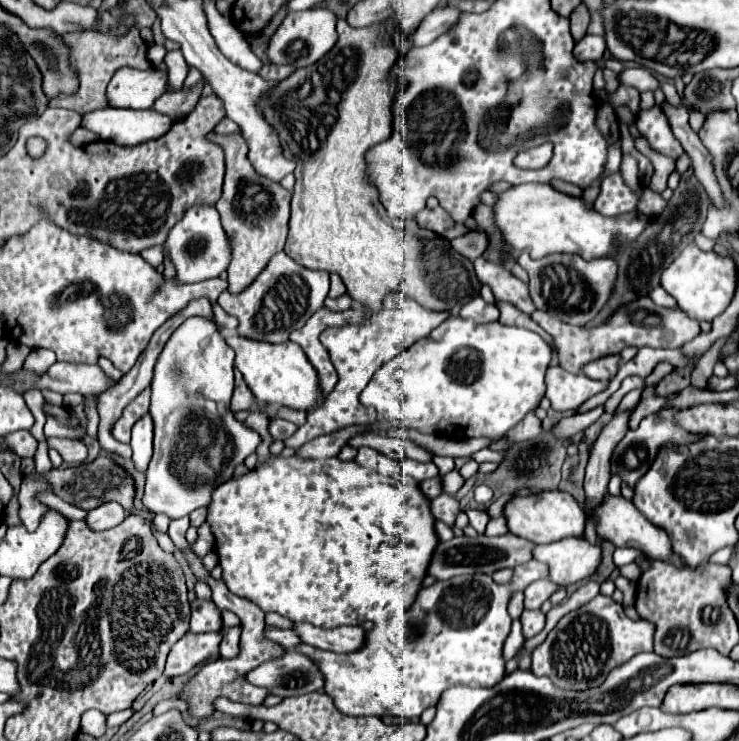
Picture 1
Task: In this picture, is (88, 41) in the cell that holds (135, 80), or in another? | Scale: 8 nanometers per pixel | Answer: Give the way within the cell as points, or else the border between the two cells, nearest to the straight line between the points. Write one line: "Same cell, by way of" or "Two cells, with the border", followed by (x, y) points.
Two cells, with the border (109, 106), (107, 86), (110, 84), (112, 77), (116, 74), (116, 71), (119, 71), (123, 68), (146, 70), (152, 67)

